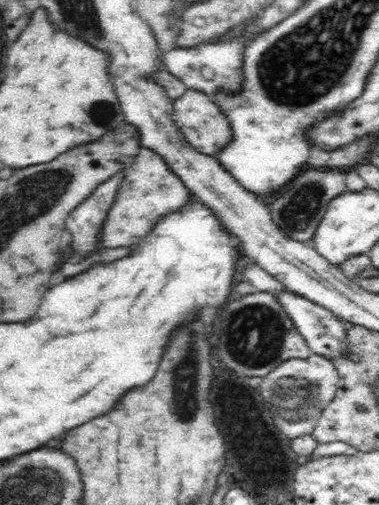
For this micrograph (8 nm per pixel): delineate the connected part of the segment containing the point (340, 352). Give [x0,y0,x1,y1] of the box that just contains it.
[274,290,348,360]

